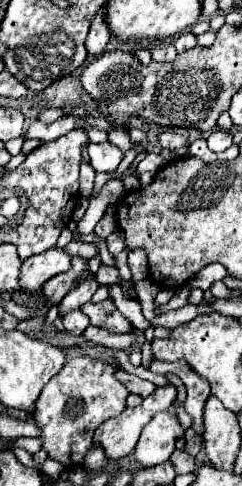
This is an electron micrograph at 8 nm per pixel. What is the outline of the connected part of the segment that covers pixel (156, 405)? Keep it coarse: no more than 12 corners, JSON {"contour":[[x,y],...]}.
{"contour":[[173,384],[105,420],[95,442],[111,460],[133,452],[143,426],[171,408]]}

